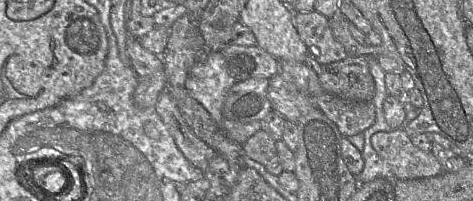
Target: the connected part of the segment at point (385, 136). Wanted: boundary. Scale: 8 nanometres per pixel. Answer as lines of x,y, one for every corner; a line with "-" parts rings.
404,128
377,132
371,144
398,180
431,178
443,172
435,155
415,146

